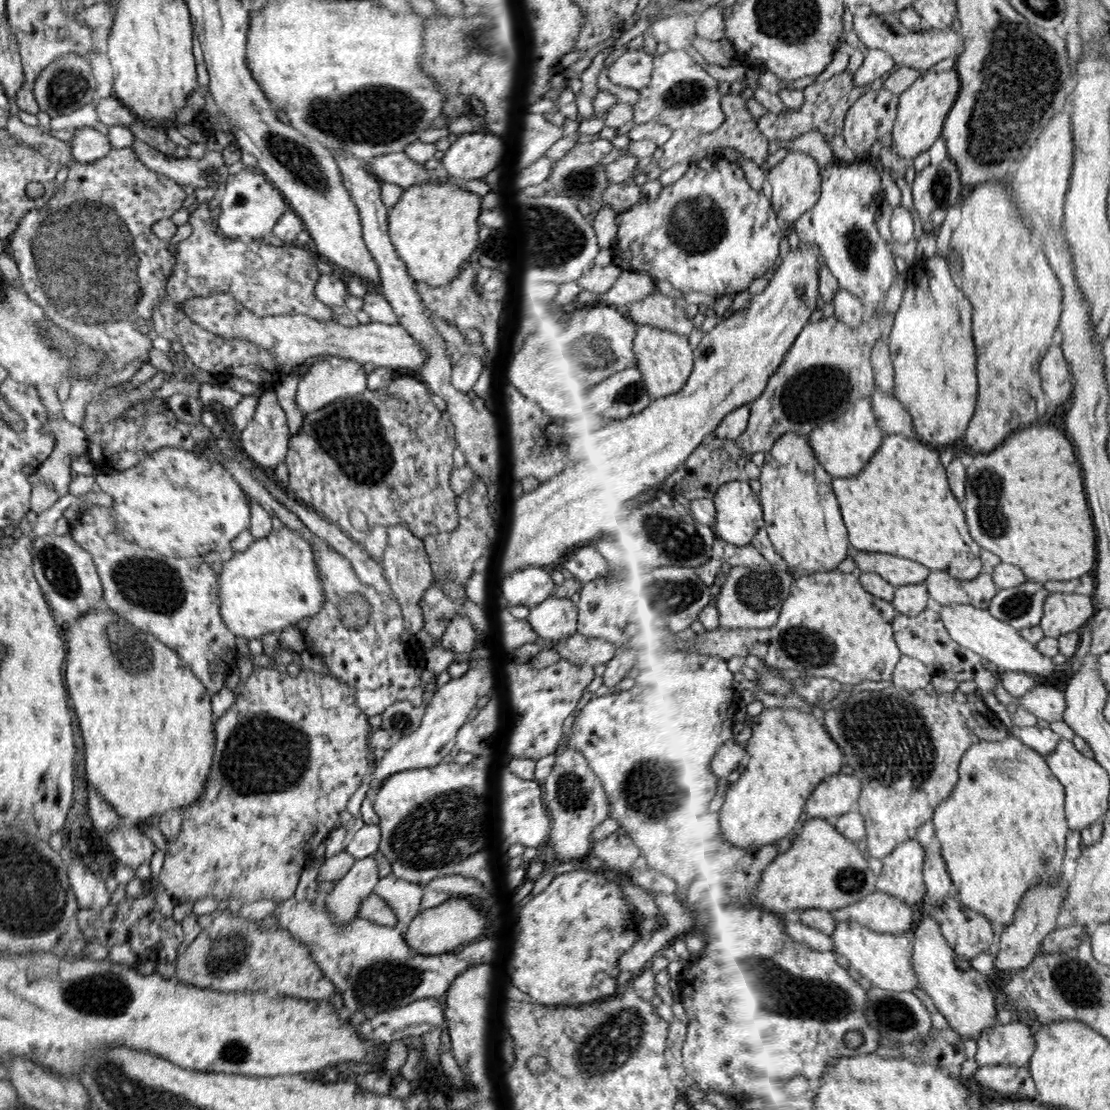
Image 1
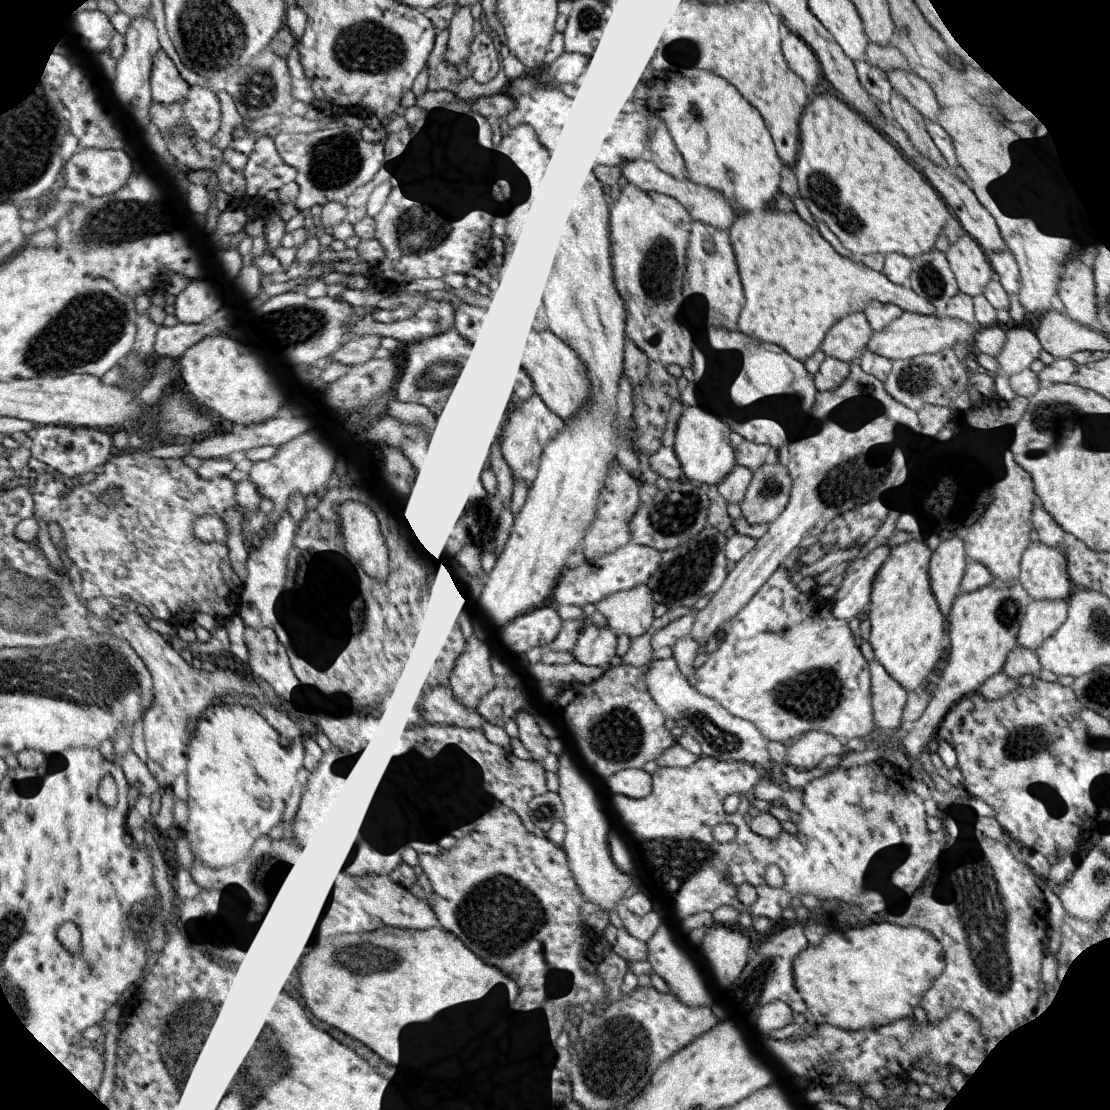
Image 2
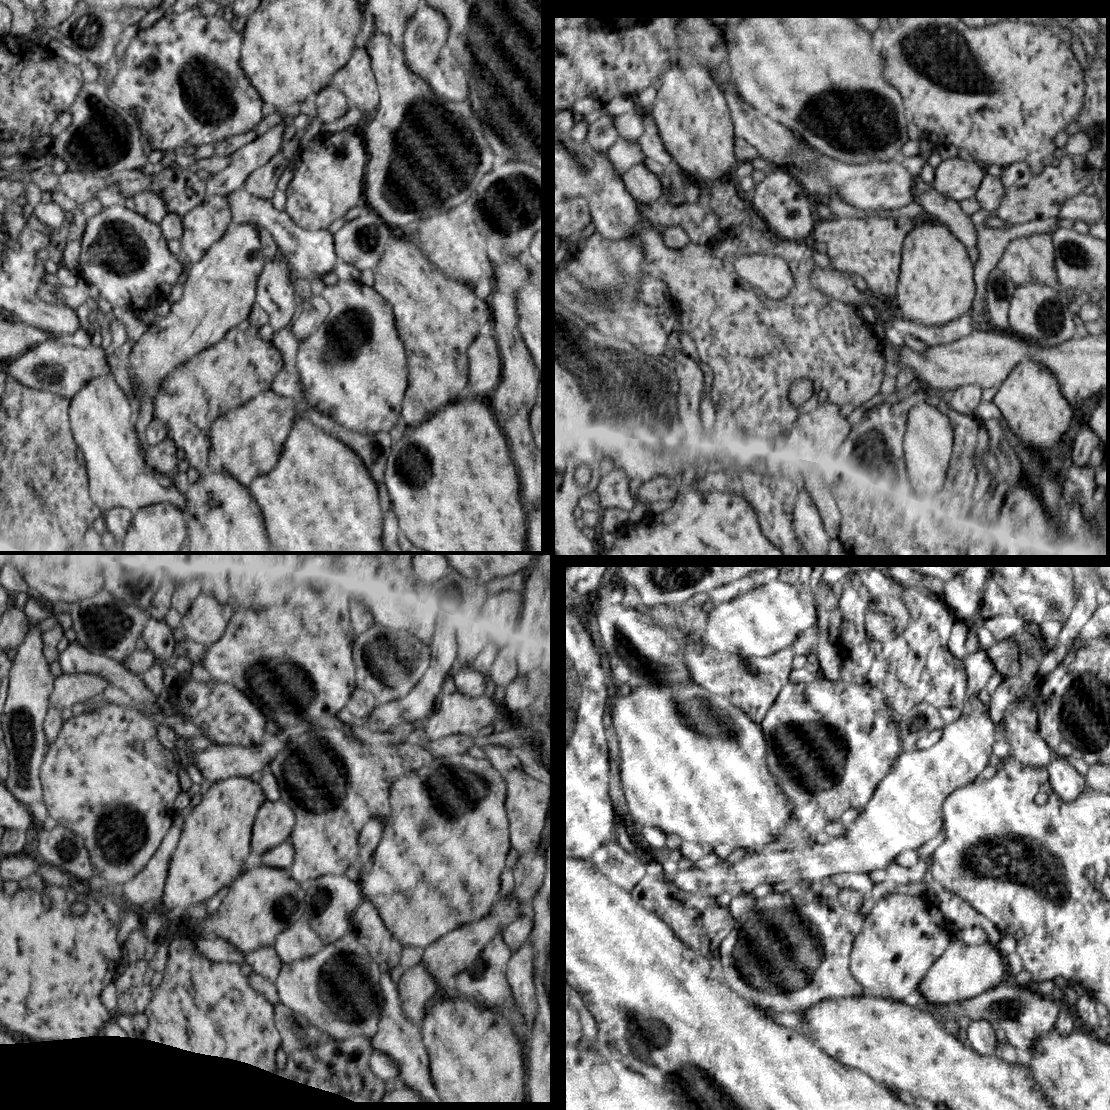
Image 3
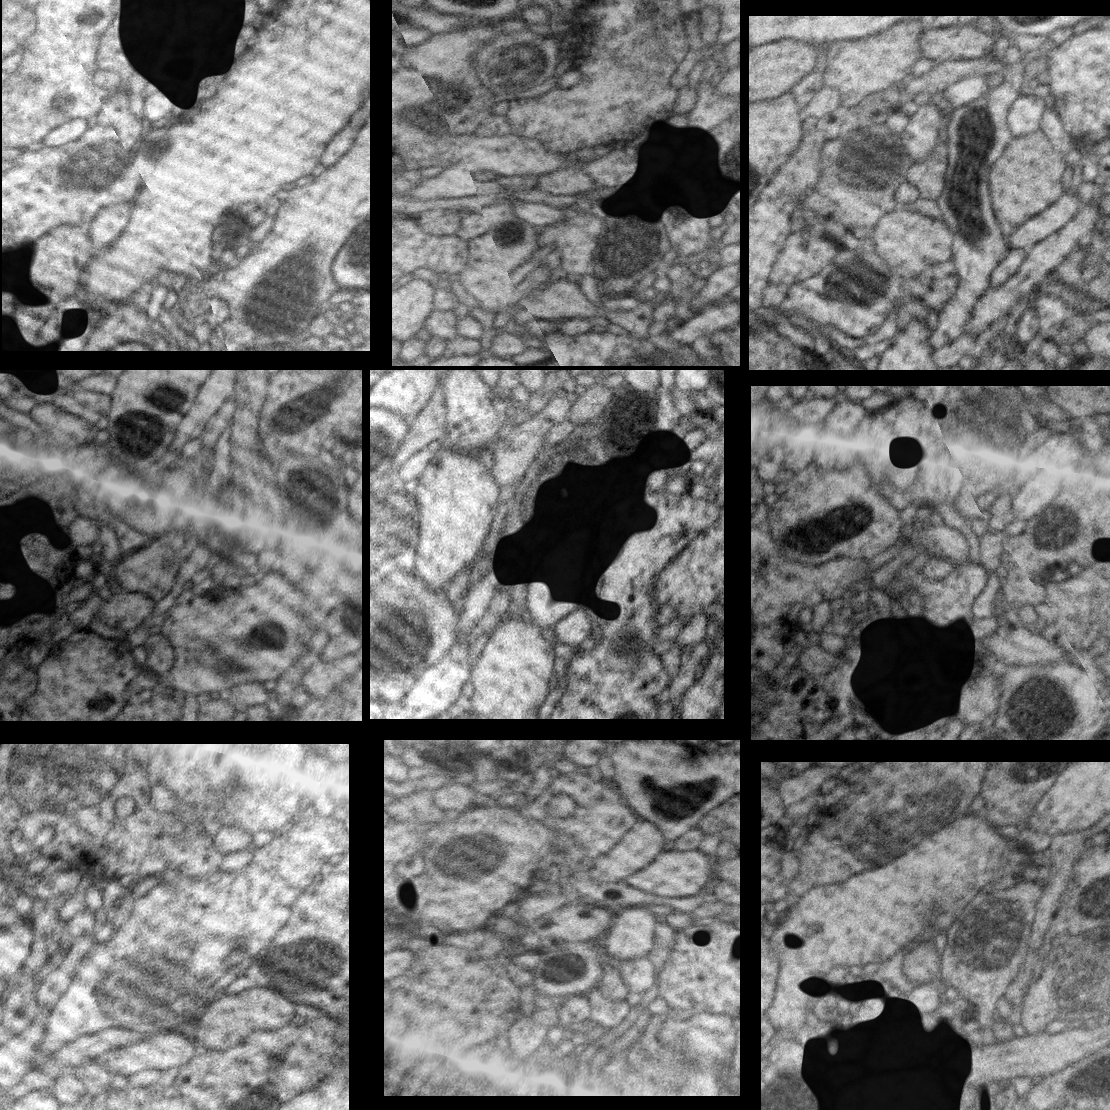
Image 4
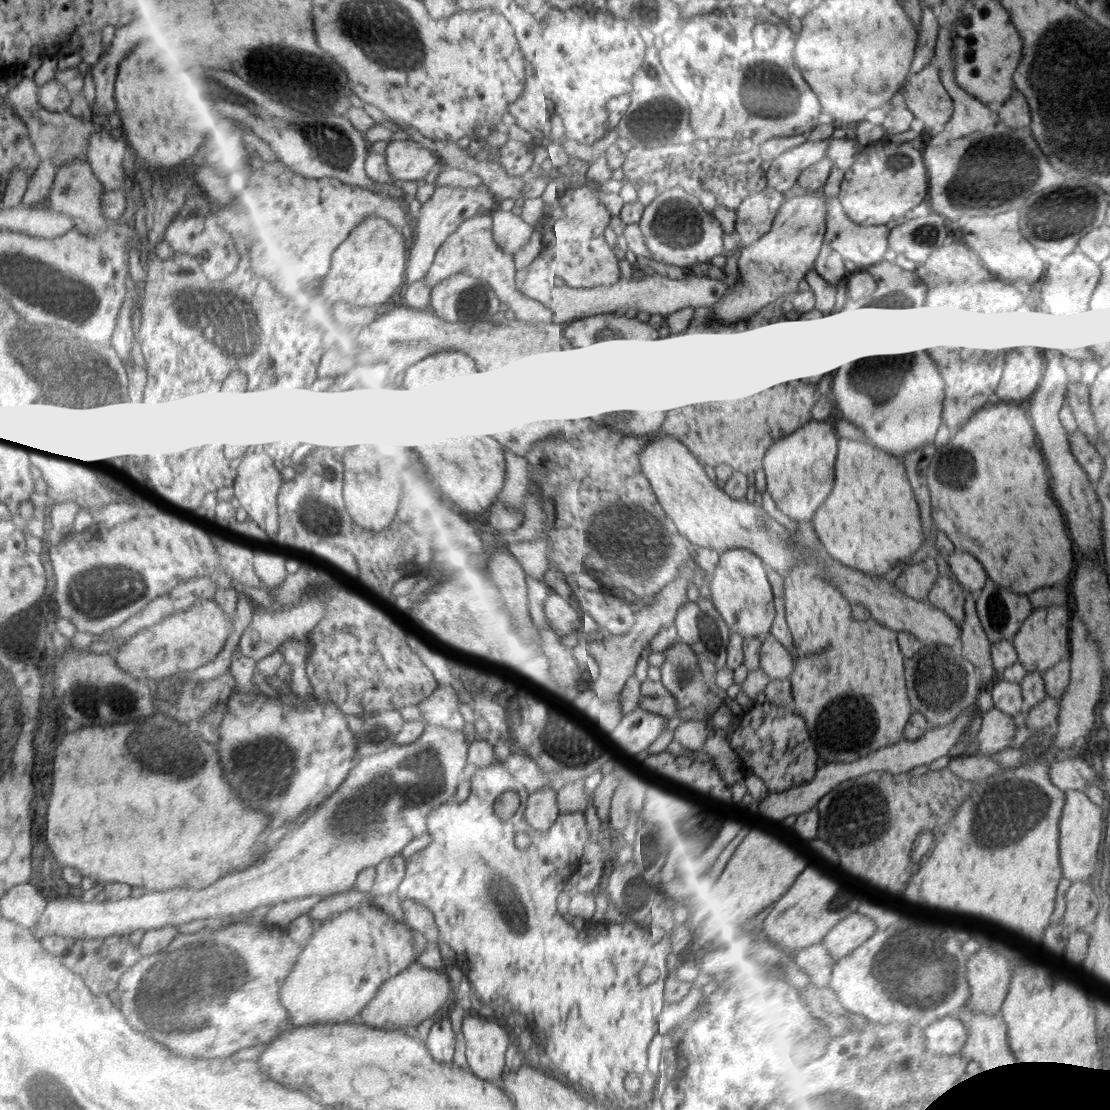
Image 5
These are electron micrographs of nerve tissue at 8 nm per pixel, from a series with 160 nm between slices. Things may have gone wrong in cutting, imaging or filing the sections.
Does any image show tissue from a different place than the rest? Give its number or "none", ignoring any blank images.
4

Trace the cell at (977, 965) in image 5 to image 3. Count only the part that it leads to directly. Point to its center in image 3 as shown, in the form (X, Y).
(417, 985)

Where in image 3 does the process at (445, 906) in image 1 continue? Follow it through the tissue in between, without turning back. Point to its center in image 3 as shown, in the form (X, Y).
(966, 971)

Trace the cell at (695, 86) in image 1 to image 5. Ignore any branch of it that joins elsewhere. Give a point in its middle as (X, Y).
(658, 115)

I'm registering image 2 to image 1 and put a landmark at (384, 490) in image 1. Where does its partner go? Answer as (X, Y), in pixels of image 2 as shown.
(373, 625)

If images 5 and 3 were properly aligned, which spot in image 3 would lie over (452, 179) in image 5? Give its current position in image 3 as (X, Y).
(998, 198)

